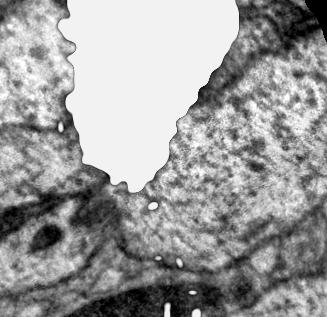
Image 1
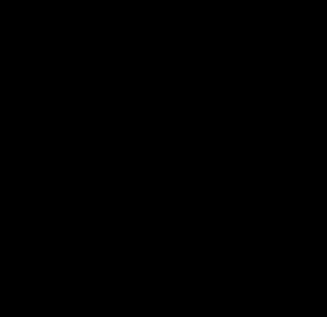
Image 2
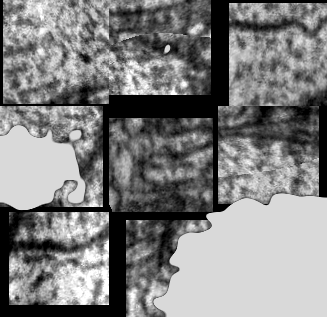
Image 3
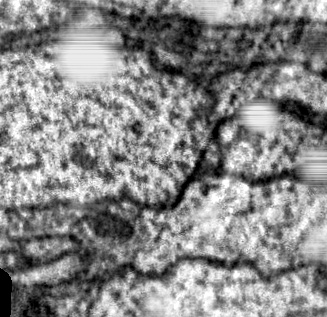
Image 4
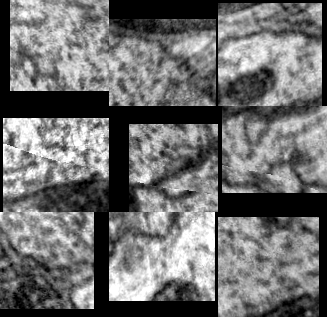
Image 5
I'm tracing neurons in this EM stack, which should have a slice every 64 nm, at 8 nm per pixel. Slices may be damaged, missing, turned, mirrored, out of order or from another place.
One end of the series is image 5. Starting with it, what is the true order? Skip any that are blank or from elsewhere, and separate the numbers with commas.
5, 1, 4, 3

